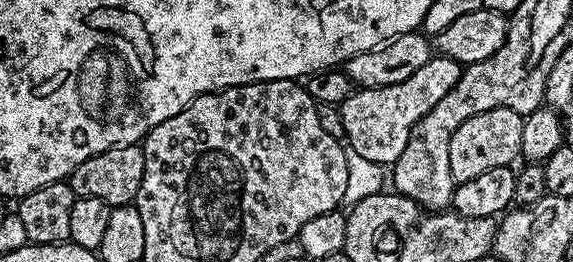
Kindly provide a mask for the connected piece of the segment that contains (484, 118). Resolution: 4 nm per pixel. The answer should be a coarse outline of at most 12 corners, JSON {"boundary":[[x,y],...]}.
{"boundary":[[492,108],[452,132],[455,183],[511,165],[523,115]]}

